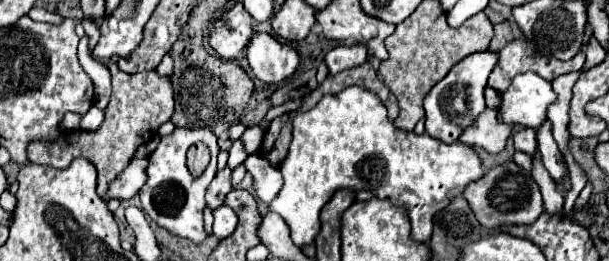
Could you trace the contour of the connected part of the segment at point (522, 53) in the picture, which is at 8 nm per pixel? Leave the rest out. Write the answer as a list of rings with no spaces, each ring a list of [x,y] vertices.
[[[515,39],[507,47],[499,51],[499,63],[489,75],[489,87],[497,89],[503,93],[515,75],[535,71],[545,79],[557,79],[563,73],[579,71],[585,65],[585,53],[579,51],[573,61],[559,61],[559,59],[549,59],[543,55],[537,55],[533,47],[529,47],[529,41],[525,39]]]

